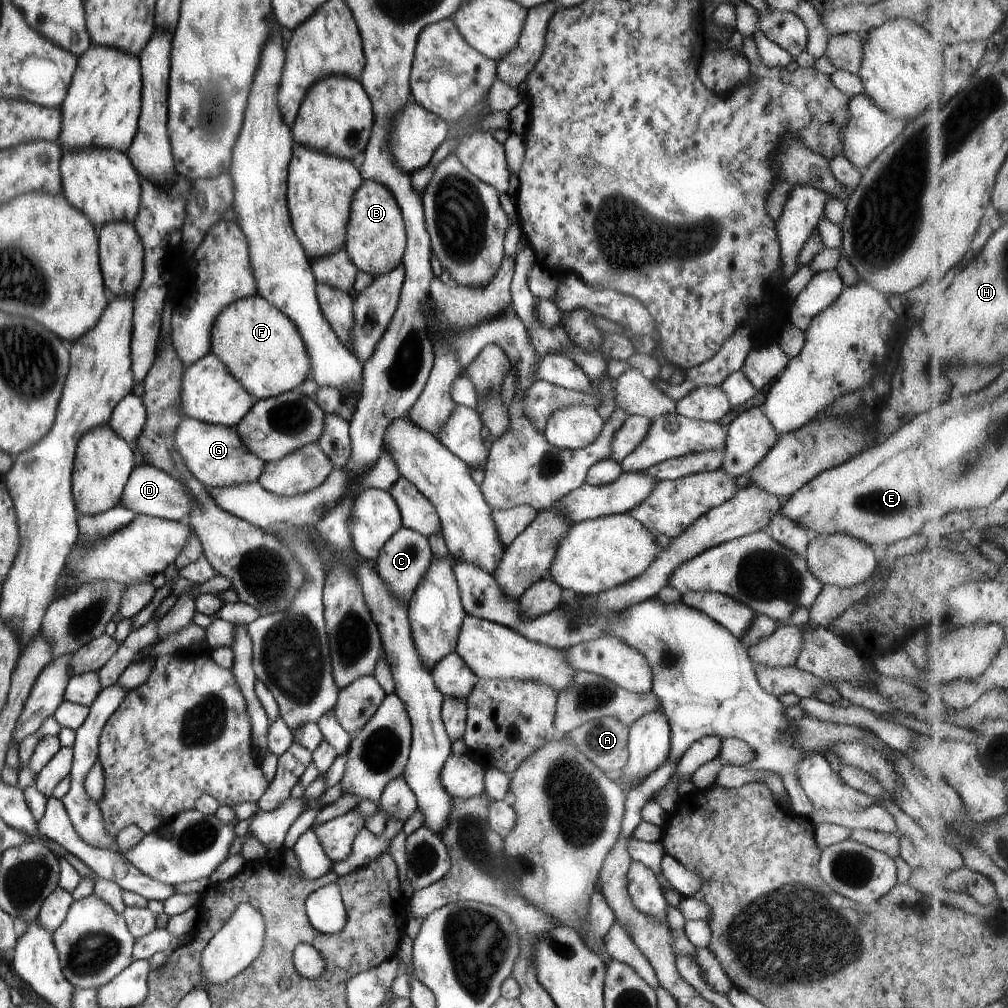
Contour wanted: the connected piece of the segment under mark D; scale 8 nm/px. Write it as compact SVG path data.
M142 464L142 466L135 466L132 469L132 474L128 478L126 486L124 486L119 504L122 508L132 510L134 514L158 516L174 521L185 521L190 516L190 508L192 508L190 500L192 498L194 496L189 494L188 490L176 478L172 478L170 474L158 470L152 465Z

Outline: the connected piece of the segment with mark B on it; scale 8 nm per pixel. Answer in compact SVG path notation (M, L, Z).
M364 180L352 196L350 220L346 224L346 244L352 262L373 277L382 276L394 270L403 260L407 234L401 208L396 198L384 184Z

